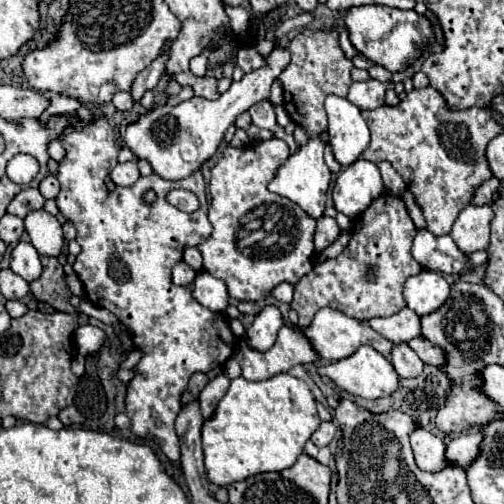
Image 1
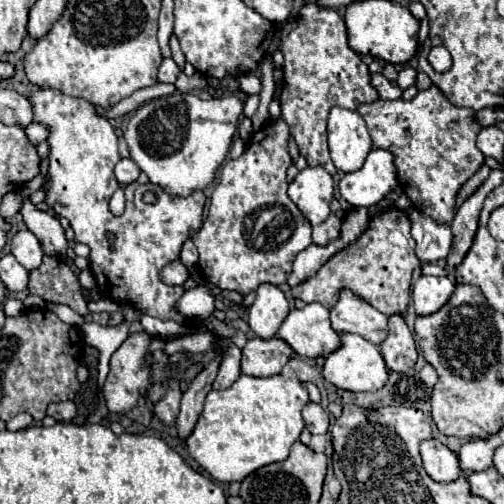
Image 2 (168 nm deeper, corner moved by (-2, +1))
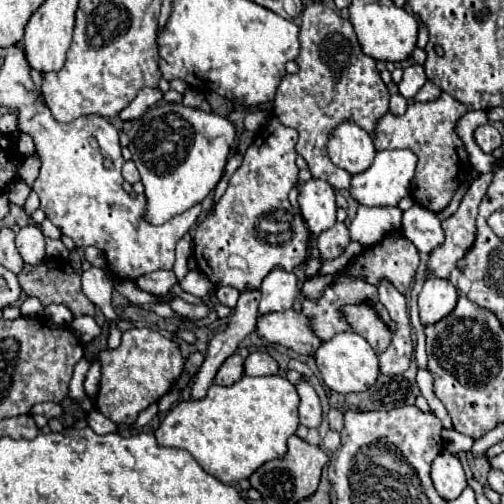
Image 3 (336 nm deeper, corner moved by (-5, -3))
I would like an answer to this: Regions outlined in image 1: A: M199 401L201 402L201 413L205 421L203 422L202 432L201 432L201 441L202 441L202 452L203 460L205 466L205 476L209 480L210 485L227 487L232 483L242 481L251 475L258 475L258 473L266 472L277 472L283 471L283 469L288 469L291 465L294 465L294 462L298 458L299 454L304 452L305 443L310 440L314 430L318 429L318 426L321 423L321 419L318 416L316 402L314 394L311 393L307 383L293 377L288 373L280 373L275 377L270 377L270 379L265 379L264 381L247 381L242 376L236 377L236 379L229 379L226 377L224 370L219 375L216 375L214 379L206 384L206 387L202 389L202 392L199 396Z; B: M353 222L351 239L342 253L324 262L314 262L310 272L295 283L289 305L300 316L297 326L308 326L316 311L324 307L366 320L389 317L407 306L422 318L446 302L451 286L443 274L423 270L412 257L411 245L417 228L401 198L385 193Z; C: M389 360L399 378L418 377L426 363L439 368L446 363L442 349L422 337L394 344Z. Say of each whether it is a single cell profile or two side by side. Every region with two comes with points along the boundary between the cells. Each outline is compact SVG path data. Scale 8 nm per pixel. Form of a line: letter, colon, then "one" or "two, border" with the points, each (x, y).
A: two, border (231, 379), (227, 390), (217, 401), (210, 415), (205, 419)
B: two, border (422, 271), (413, 274), (404, 282), (402, 293), (407, 305)
C: two, border (409, 342), (409, 346), (425, 363)

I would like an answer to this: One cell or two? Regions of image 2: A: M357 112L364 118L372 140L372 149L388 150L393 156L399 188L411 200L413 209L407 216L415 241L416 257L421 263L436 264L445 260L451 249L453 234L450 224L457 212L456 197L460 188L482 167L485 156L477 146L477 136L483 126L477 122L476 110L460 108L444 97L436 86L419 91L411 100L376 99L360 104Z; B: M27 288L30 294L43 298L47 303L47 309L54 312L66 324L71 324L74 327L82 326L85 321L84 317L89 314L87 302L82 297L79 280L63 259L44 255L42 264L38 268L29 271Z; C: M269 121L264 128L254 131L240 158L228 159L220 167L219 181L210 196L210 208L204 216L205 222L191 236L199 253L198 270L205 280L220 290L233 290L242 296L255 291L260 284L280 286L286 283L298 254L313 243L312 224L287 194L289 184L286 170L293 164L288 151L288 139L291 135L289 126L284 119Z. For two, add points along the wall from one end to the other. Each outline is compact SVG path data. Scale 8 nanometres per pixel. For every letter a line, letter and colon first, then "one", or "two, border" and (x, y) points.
A: two, border (414, 208), (419, 209), (438, 223), (444, 223), (448, 227)
B: two, border (47, 303), (68, 305), (83, 317)
C: one

